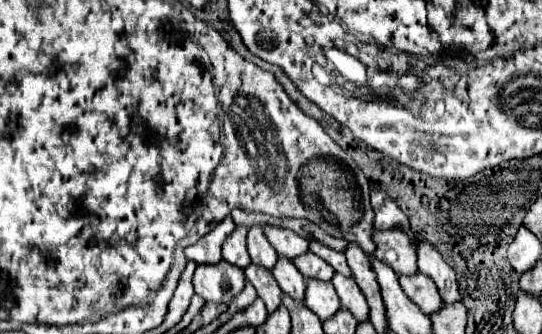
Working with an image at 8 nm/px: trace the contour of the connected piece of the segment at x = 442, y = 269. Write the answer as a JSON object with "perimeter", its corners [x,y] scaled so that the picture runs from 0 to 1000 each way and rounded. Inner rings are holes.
{"perimeter":[[[773,725],[769,760],[773,760],[773,784],[769,784],[773,790],[773,814],[792,826],[803,844],[817,904],[821,910],[851,904],[851,880],[847,880],[847,862],[843,862],[839,814],[817,778],[817,766],[792,725]]]}

